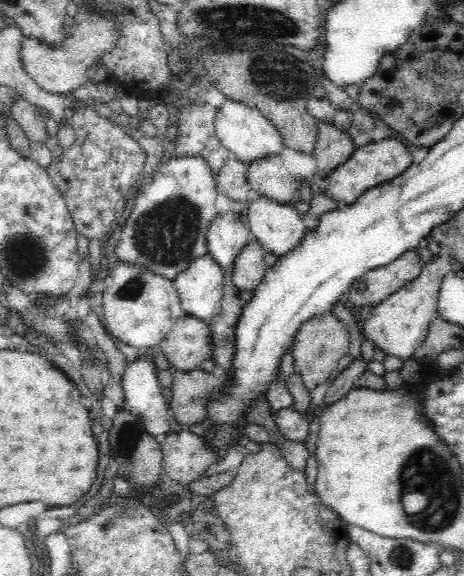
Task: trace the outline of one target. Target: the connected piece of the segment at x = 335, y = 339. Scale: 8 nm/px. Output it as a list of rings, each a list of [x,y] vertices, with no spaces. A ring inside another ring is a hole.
[[[331,312],[309,318],[308,321],[302,323],[290,351],[293,356],[295,372],[301,376],[306,389],[311,391],[320,384],[325,386],[330,374],[336,369],[338,360],[347,353],[349,342],[350,335],[344,328],[344,324]]]

